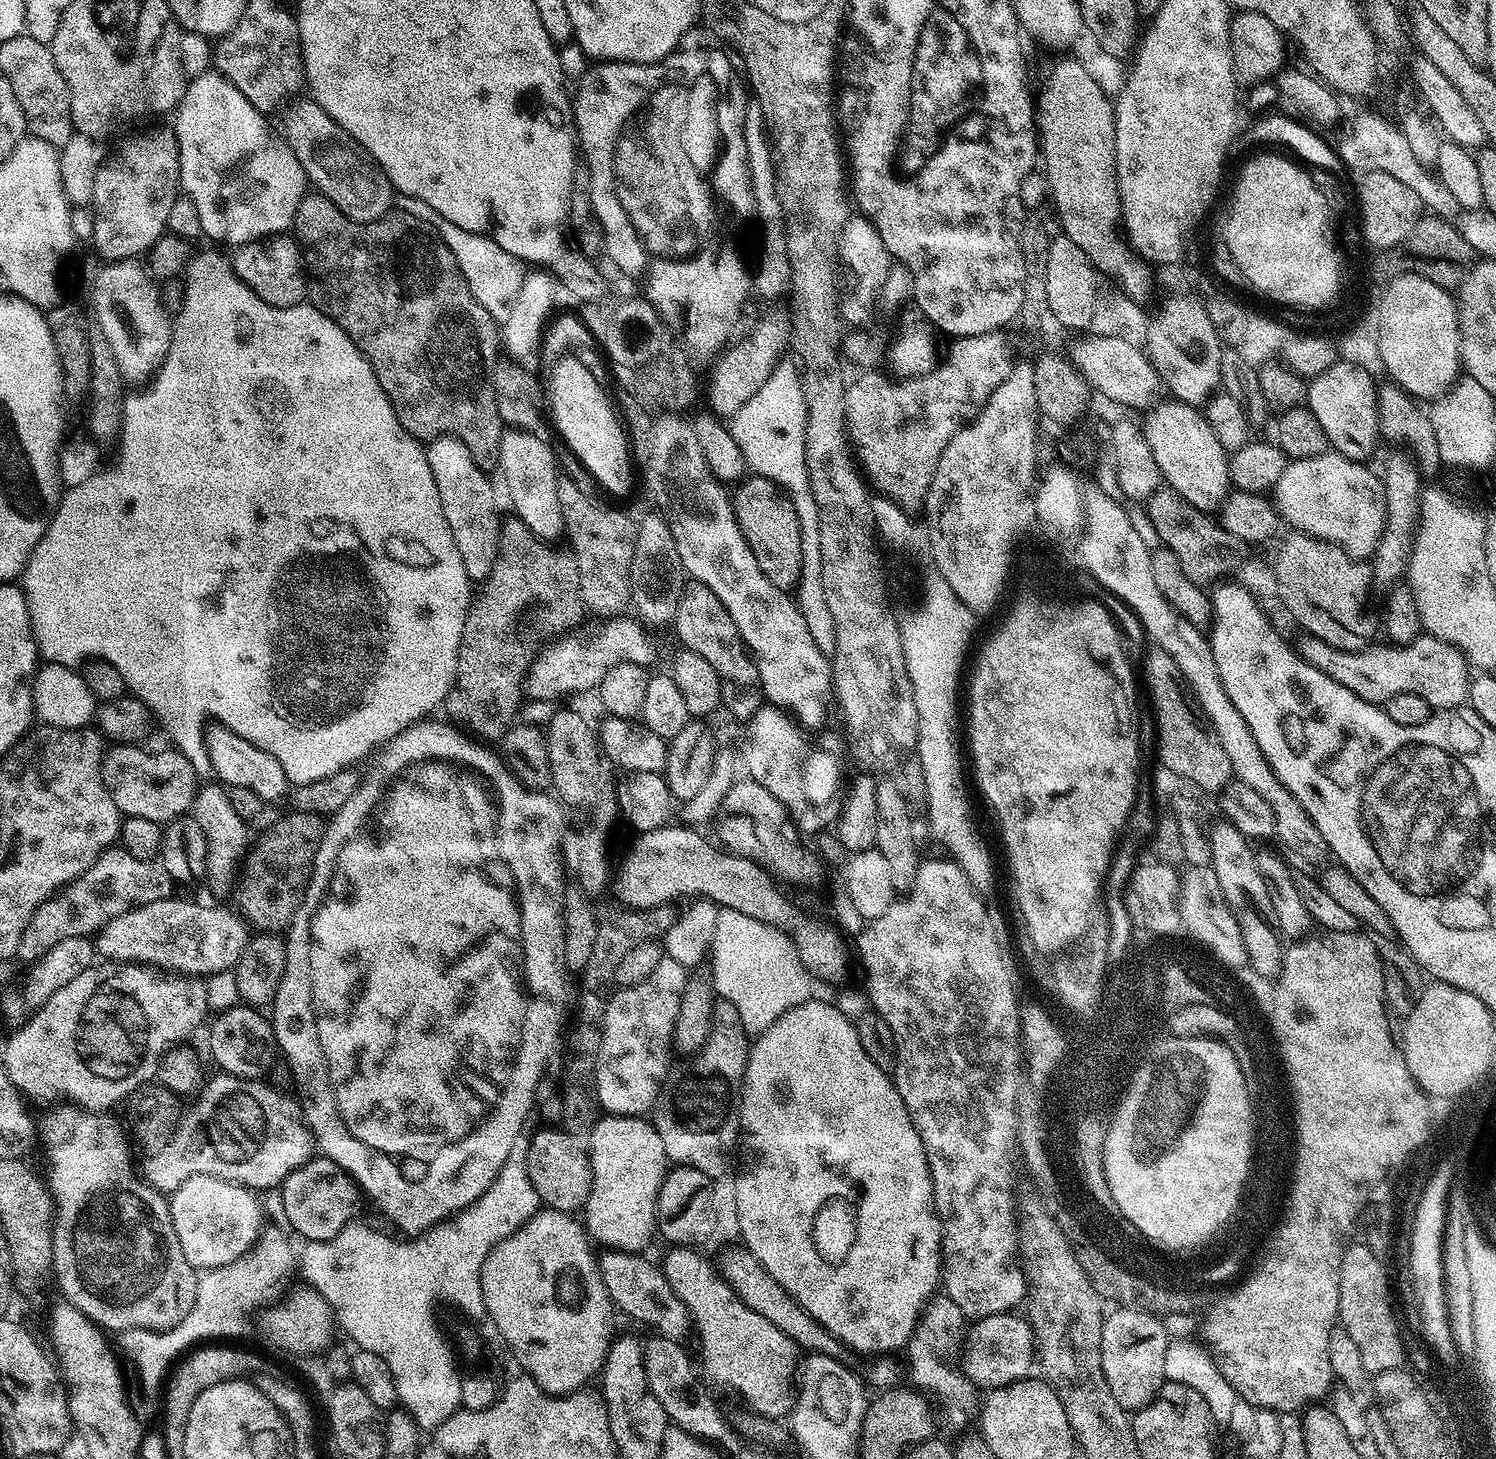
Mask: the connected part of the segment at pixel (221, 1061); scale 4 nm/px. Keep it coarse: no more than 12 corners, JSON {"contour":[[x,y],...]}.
{"contour":[[237,1006],[209,1023],[211,1063],[260,1080],[278,1060],[272,1021]]}

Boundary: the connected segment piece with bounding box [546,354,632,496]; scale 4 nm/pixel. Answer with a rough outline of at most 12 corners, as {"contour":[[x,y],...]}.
{"contour":[[580,356],[546,392],[568,448],[616,496],[632,484],[628,440]]}

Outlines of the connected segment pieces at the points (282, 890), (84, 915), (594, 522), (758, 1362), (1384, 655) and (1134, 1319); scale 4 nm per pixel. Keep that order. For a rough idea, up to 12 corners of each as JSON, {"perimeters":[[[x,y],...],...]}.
{"perimeters":[[[292,812],[258,836],[236,887],[249,927],[278,934],[310,888],[323,833]],[[105,849],[42,902],[16,956],[171,897],[164,865]],[[557,479],[580,597],[596,618],[629,607],[636,528]],[[699,1256],[664,1277],[712,1380],[759,1416],[798,1395],[798,1349]],[[1304,634],[1301,659],[1363,703],[1418,694],[1433,710],[1469,699],[1459,649],[1421,634],[1338,650]],[[1105,1315],[1102,1374],[1125,1410],[1166,1382],[1170,1337],[1159,1315]]]}

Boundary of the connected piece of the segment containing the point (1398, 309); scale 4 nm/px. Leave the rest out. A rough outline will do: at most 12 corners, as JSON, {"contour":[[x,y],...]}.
{"contour":[[1406,274],[1383,289],[1385,370],[1431,401],[1461,375],[1453,293]]}

